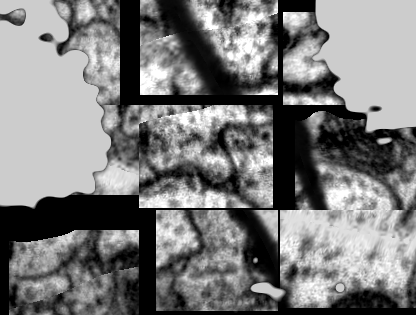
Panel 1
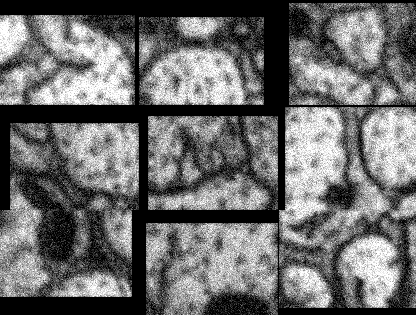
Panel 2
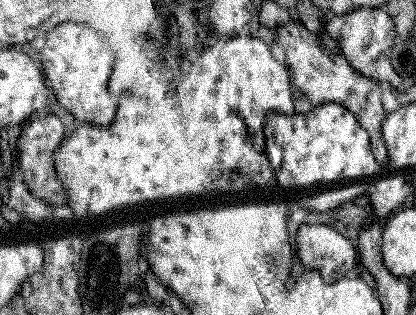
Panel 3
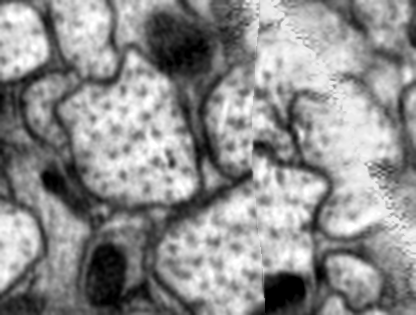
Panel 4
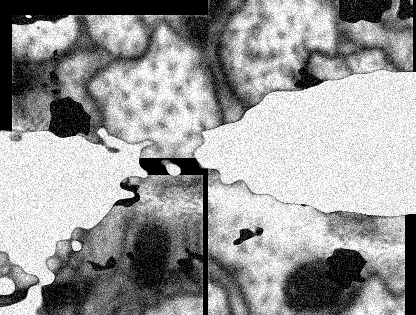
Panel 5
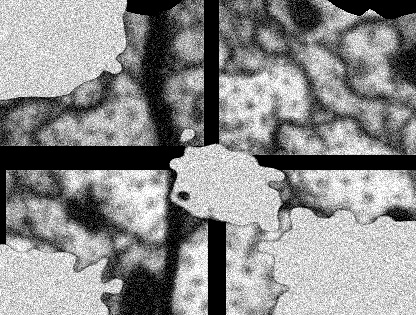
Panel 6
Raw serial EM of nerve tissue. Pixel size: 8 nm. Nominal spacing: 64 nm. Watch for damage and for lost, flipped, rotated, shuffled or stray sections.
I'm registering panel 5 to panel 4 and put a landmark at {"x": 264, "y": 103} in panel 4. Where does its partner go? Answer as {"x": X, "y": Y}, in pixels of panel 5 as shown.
{"x": 280, "y": 62}

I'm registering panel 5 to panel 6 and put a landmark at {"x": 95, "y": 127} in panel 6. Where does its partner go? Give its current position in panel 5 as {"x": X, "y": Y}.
{"x": 141, "y": 80}

